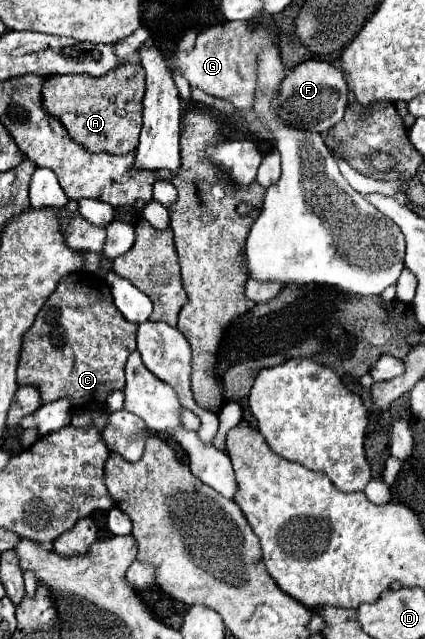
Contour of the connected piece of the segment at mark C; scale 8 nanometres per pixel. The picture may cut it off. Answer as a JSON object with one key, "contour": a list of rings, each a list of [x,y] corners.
{"contour":[[[79,271],[63,277],[51,297],[45,301],[37,313],[35,323],[23,335],[19,365],[17,365],[17,383],[33,385],[41,393],[41,405],[51,403],[53,399],[69,399],[71,405],[83,407],[87,411],[97,411],[107,405],[107,397],[113,391],[125,387],[125,361],[135,351],[135,333],[137,325],[129,323],[121,311],[115,307],[109,285],[103,277]]]}

